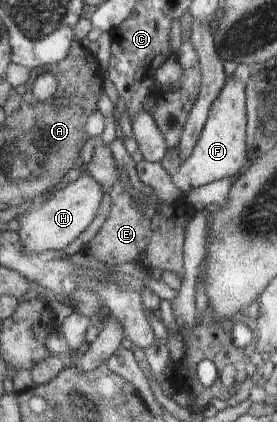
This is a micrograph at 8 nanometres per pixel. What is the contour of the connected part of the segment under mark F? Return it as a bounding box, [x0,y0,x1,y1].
[171,79,247,195]

